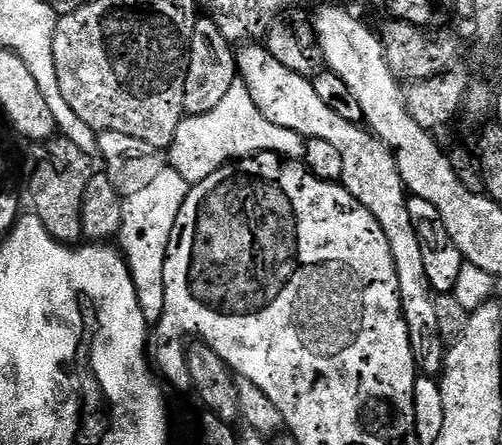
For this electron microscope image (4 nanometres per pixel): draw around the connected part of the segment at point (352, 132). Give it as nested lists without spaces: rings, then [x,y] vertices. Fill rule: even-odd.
[[[240,45],[235,64],[238,77],[245,84],[245,88],[249,88],[249,96],[253,96],[253,104],[257,104],[265,120],[273,120],[273,124],[289,128],[305,140],[326,140],[333,144],[333,148],[337,148],[343,169],[342,186],[371,213],[377,224],[381,224],[381,232],[385,232],[385,240],[389,240],[389,252],[393,252],[393,264],[397,268],[397,284],[403,316],[409,328],[409,340],[412,346],[422,347],[423,325],[426,322],[427,325],[435,323],[437,308],[429,276],[425,276],[421,240],[417,240],[413,220],[409,220],[409,191],[401,180],[401,172],[397,168],[397,160],[391,148],[360,123],[337,116],[337,112],[333,112],[333,108],[329,108],[329,104],[324,104],[317,96],[314,81],[297,72],[289,72],[285,64],[273,60],[266,45]]]

